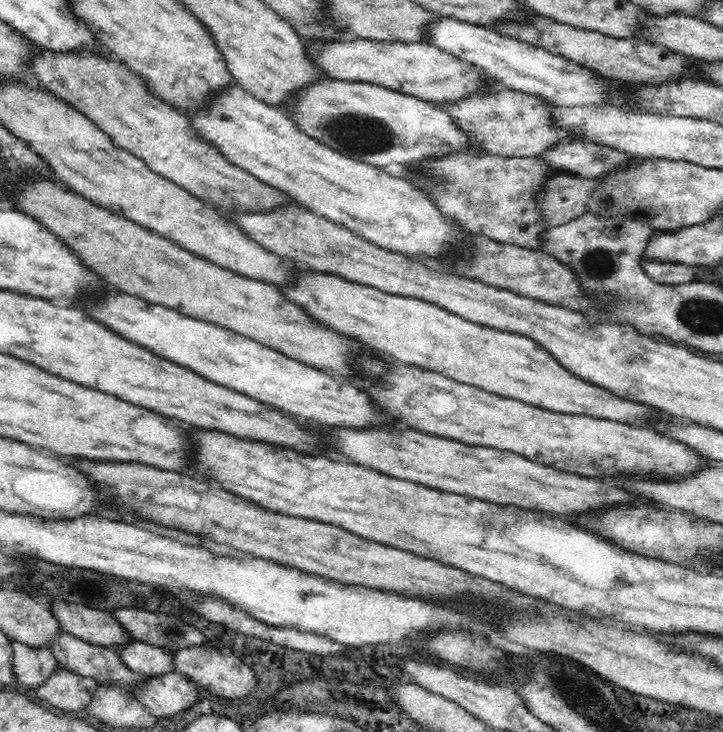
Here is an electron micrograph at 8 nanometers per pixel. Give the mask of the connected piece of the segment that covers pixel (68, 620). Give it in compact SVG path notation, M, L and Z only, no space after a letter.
M66 600L50 602L48 609L60 628L92 644L111 648L130 642L131 634L112 617L112 613L90 608L84 604L70 603Z

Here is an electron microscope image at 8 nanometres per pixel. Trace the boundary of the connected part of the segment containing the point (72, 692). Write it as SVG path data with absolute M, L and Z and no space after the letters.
M59 665L40 684L38 696L48 700L50 706L54 706L54 708L76 714L88 706L92 700L92 694L96 692L96 686L98 686L98 682L95 678L76 674L67 667Z

